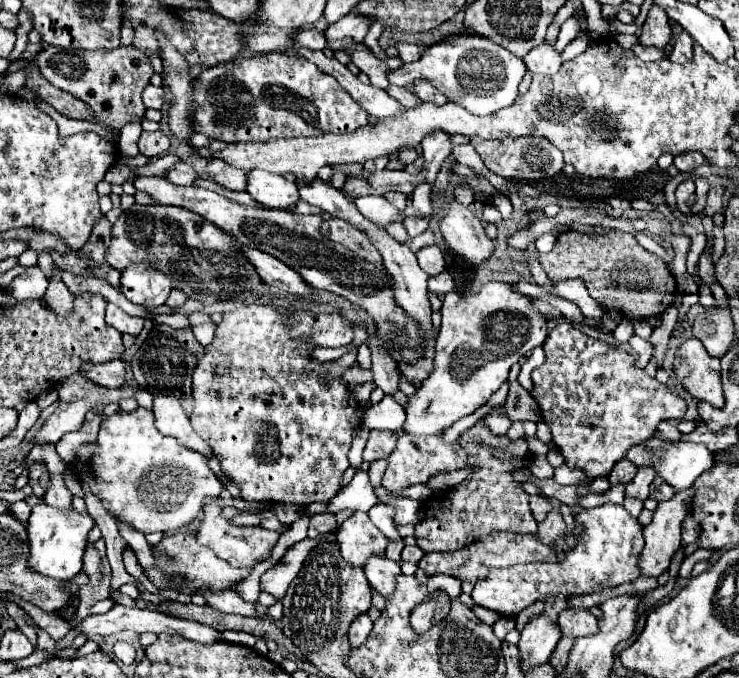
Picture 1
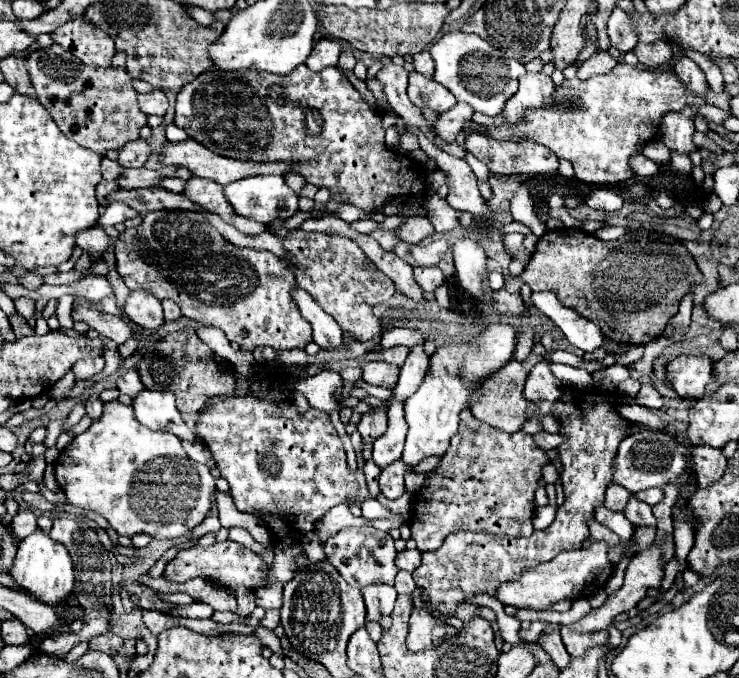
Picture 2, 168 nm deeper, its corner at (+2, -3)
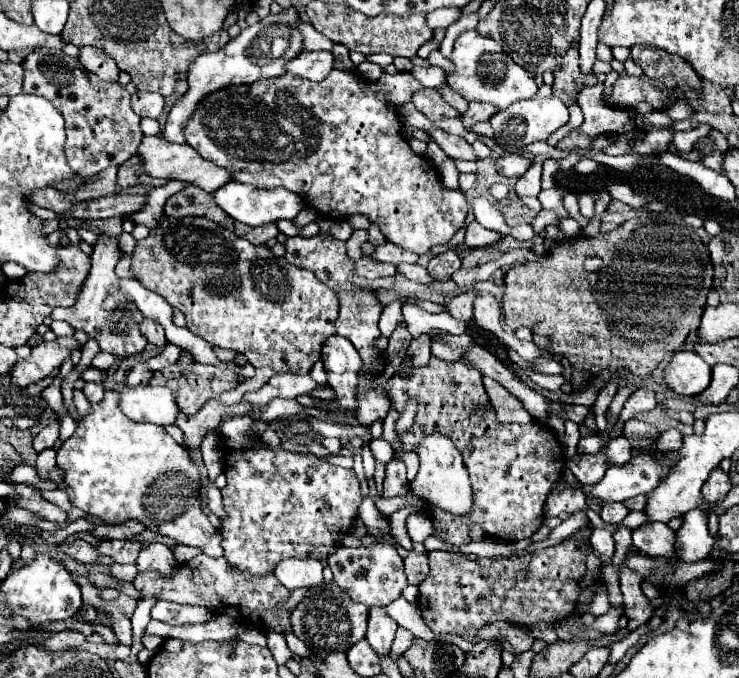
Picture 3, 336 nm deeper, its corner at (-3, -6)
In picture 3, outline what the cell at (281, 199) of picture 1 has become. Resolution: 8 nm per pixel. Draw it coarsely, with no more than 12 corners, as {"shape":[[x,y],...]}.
{"shape":[[229,181],[213,193],[235,221],[257,227],[293,219],[303,199]]}

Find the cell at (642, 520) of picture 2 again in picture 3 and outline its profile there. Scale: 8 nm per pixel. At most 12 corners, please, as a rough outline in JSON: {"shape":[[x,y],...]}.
{"shape":[[663,523],[635,529],[649,557],[677,559],[677,535]]}

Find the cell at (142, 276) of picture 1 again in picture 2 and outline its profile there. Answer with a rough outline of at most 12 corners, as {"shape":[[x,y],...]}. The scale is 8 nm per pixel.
{"shape":[[132,290],[124,312],[142,328],[164,322],[162,302],[150,290]]}

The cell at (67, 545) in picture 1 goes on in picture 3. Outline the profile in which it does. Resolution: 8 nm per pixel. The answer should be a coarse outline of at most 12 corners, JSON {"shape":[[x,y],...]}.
{"shape":[[37,553],[1,591],[31,627],[65,621],[81,607],[67,569]]}

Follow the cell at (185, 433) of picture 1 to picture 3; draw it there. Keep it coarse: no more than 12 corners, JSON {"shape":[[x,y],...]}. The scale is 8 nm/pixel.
{"shape":[[121,385],[119,407],[133,421],[171,425],[179,413],[167,387]]}

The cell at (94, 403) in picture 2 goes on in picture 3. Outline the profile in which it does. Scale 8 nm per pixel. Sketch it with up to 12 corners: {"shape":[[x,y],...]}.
{"shape":[[87,383],[83,387],[89,403],[99,403],[105,389],[97,383]]}

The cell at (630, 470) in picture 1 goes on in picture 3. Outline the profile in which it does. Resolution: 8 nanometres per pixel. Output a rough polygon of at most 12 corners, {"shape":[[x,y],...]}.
{"shape":[[607,503],[601,509],[605,523],[617,525],[627,517],[623,503]]}

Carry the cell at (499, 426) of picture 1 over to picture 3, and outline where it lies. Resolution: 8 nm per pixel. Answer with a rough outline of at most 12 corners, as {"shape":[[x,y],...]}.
{"shape":[[483,377],[499,421],[529,423],[531,415],[501,383]]}

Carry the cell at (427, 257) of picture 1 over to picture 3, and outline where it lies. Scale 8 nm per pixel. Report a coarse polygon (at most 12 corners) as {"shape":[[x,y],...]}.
{"shape":[[389,241],[369,255],[381,263],[417,263],[417,255]]}

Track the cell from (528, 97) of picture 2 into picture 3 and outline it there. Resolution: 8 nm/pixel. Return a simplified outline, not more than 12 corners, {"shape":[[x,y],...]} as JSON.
{"shape":[[557,97],[521,99],[495,113],[493,141],[519,153],[569,121]]}

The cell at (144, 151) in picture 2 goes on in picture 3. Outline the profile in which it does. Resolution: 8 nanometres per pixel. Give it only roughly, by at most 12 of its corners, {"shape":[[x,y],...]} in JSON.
{"shape":[[119,167],[117,185],[127,189],[137,183],[135,171]]}

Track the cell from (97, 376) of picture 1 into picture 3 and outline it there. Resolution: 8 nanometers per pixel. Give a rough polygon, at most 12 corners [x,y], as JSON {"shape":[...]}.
{"shape":[[97,353],[91,365],[107,371],[113,367],[113,355]]}

